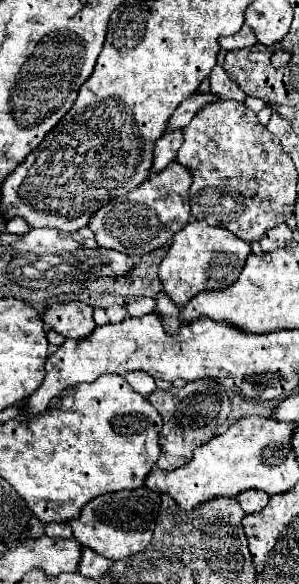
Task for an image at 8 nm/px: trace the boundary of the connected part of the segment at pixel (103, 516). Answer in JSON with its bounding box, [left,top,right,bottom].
[69,487,161,561]

